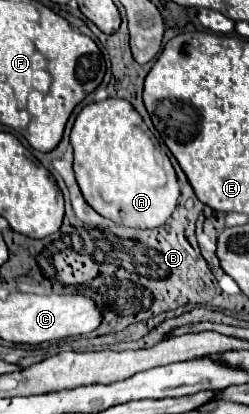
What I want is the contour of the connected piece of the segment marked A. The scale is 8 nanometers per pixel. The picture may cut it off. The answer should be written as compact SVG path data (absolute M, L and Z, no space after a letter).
M107 98L103 102L87 104L75 118L71 130L73 146L73 170L77 172L77 184L85 202L101 216L113 220L115 224L129 228L157 228L167 222L179 200L179 184L175 170L160 148L157 139L148 129L137 110L121 98Z

